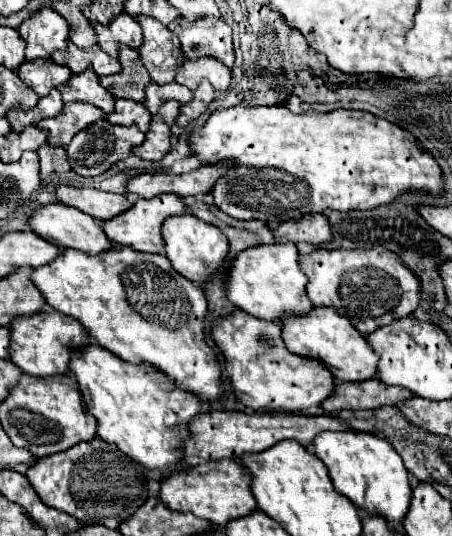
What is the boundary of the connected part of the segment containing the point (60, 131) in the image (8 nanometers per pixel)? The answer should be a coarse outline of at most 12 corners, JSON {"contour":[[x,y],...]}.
{"contour":[[64,104],[38,126],[50,146],[68,146],[74,134],[104,120],[92,104]]}

